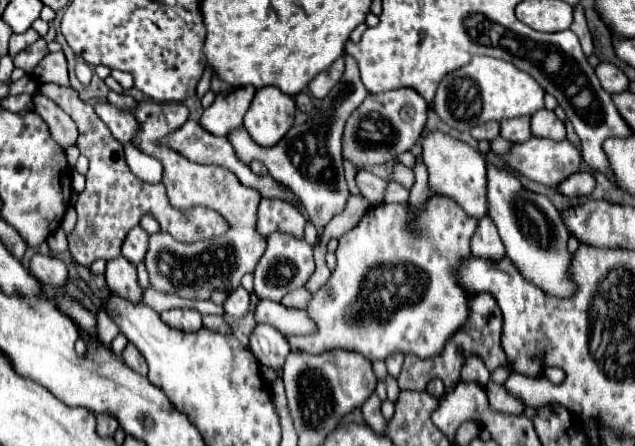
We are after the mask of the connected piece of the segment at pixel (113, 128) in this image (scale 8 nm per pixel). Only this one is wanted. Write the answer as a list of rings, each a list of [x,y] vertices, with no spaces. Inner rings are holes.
[[[98,102],[94,106],[94,110],[108,124],[108,128],[114,134],[116,140],[120,140],[122,144],[126,144],[126,142],[132,144],[134,142],[136,134],[140,132],[140,122],[136,120],[136,116],[132,112],[120,110],[120,108],[116,108],[108,102]]]

